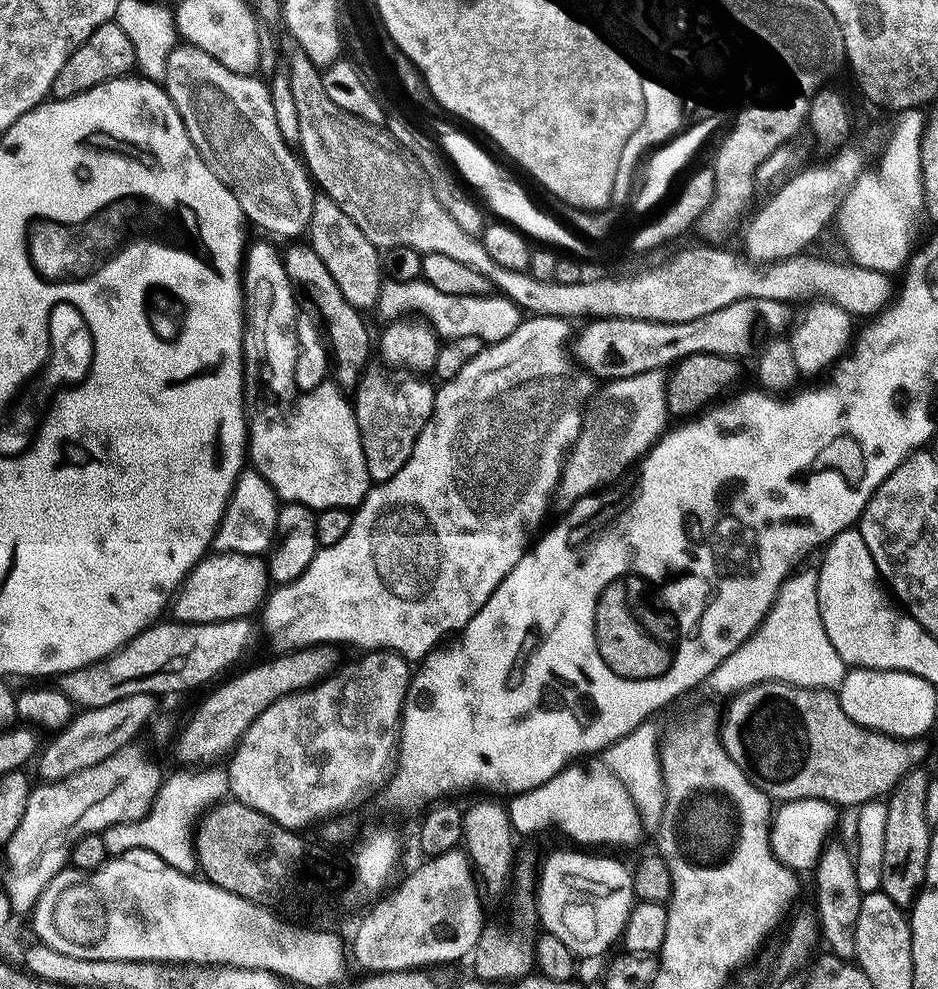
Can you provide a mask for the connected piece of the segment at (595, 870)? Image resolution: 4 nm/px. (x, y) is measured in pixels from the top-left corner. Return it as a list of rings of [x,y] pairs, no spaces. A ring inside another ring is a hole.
[[[574,851],[578,852],[556,852],[544,866],[542,864],[538,881],[538,916],[541,921],[544,919],[546,932],[561,939],[577,957],[600,956],[610,951],[612,944],[621,943],[632,909],[638,903],[632,881],[633,873],[626,865],[608,856],[587,856],[587,851]]]

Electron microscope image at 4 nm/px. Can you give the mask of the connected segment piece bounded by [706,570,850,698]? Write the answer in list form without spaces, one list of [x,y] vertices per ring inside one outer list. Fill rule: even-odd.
[[[819,571],[789,576],[782,586],[770,614],[760,629],[749,638],[706,682],[716,696],[731,698],[759,684],[793,684],[799,688],[821,688],[836,692],[847,678],[850,668],[834,648],[823,625],[819,609]]]

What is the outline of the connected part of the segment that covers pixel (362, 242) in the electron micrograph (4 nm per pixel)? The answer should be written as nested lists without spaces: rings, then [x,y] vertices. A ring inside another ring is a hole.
[[[321,195],[314,206],[311,236],[310,247],[316,251],[318,258],[322,258],[322,262],[326,262],[326,267],[330,269],[334,282],[338,282],[346,302],[350,302],[350,306],[362,313],[371,313],[371,308],[373,310],[379,305],[380,291],[386,283],[381,249],[375,248],[370,238],[366,238],[366,234],[358,230],[358,226],[349,218],[346,210],[342,210],[338,202],[326,195]]]

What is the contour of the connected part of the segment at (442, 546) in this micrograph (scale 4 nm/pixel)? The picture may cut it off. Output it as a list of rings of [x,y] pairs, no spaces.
[[[532,316],[525,319],[510,338],[487,345],[484,352],[478,354],[478,358],[474,358],[474,362],[470,362],[470,366],[466,366],[462,374],[458,374],[458,378],[447,381],[437,391],[432,420],[426,426],[422,438],[418,438],[414,454],[406,462],[406,466],[402,466],[402,470],[394,478],[390,478],[390,482],[377,484],[368,493],[368,497],[352,517],[350,534],[346,534],[346,538],[342,538],[338,546],[321,548],[310,562],[309,568],[296,581],[277,587],[269,595],[262,609],[264,628],[280,650],[353,644],[356,648],[368,648],[364,650],[369,653],[387,650],[396,653],[403,660],[423,662],[445,641],[464,631],[465,626],[480,613],[482,606],[490,602],[494,590],[498,590],[498,586],[506,582],[514,566],[518,566],[518,562],[522,562],[522,558],[533,547],[534,537],[545,527],[544,519],[548,516],[548,507],[552,500],[554,504],[560,479],[564,476],[564,461],[584,432],[586,409],[597,395],[598,380],[570,355],[569,341],[574,336],[572,328],[569,321],[562,320],[559,316]]]

